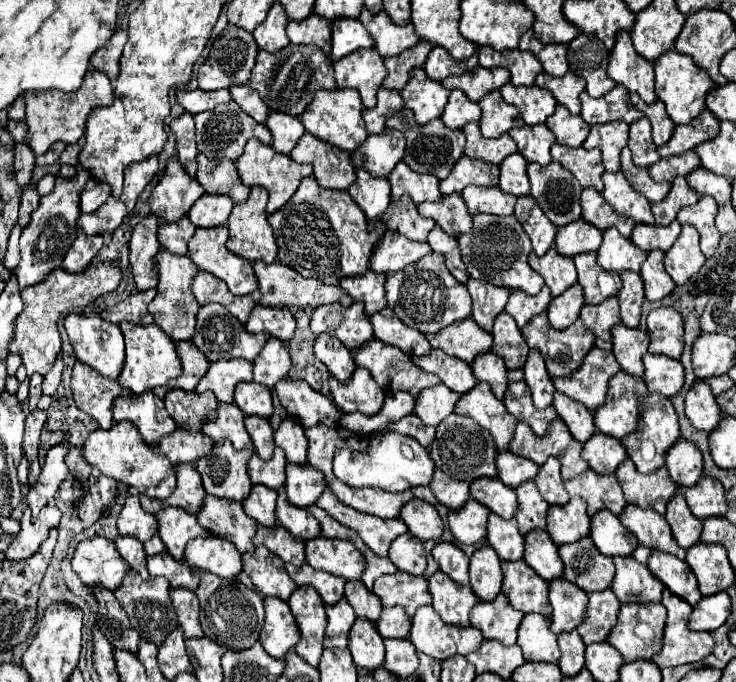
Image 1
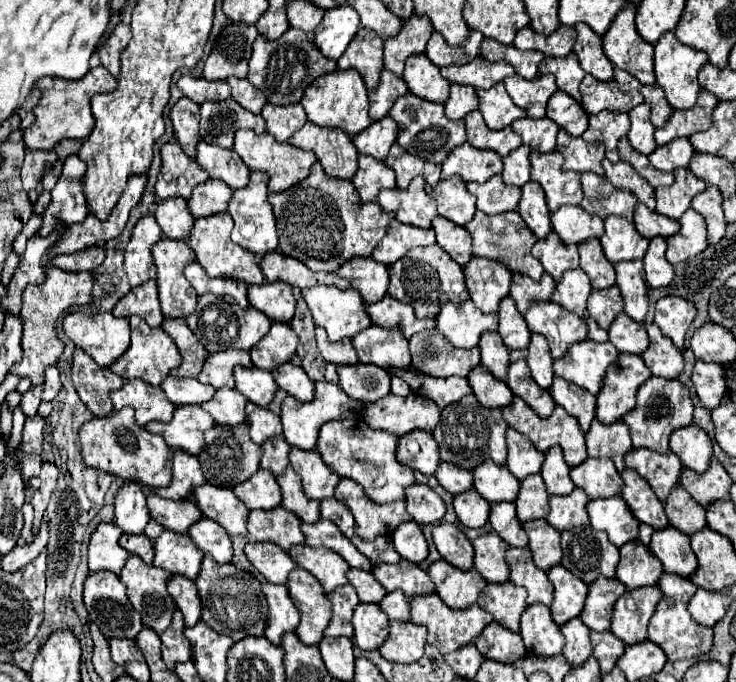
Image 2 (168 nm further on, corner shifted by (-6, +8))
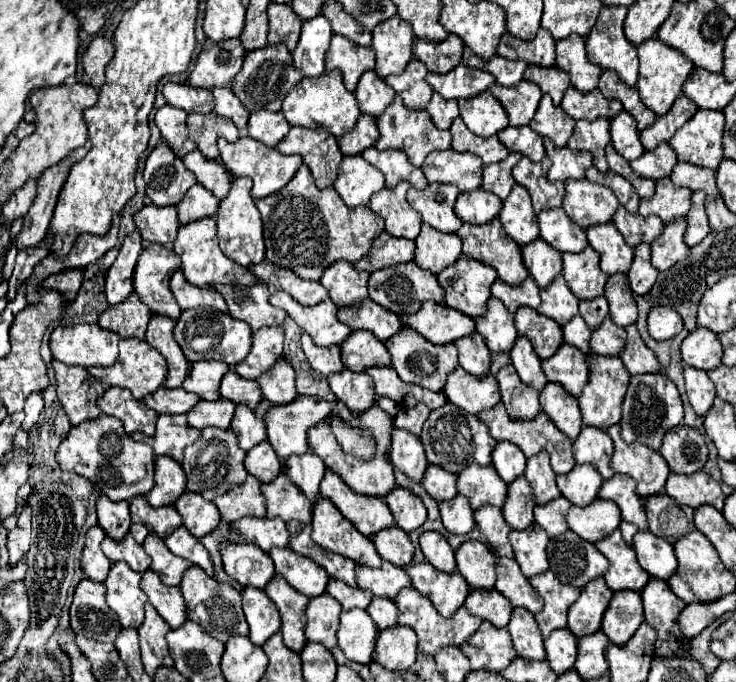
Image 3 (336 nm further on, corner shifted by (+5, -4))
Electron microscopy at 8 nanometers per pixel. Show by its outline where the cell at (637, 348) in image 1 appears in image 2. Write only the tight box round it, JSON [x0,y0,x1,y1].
[609,312,649,354]

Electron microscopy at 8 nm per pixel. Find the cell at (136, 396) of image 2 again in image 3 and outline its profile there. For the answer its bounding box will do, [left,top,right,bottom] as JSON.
[98,388,158,436]

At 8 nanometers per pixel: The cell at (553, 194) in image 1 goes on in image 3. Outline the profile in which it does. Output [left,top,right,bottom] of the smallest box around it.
[512,158,564,214]

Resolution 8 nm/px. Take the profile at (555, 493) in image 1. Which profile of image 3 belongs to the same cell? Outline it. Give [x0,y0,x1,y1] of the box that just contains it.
[524,450,560,506]

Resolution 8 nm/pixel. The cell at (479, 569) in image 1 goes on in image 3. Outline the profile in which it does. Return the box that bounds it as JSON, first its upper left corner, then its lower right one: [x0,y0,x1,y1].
[456,540,496,590]

